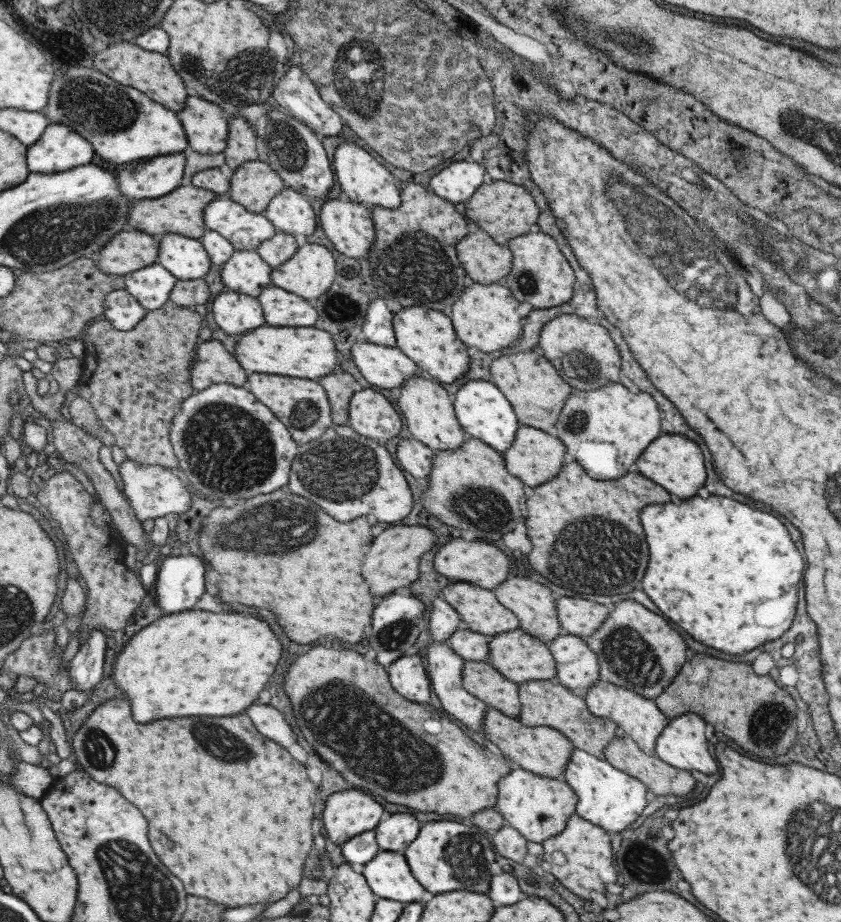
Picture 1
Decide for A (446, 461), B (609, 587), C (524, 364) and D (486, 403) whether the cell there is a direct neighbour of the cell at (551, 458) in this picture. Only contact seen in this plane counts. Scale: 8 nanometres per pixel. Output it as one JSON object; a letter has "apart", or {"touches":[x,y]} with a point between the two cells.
{"A":{"touches":[511,473]},"B":{"touches":[548,479]},"C":{"touches":[535,427]},"D":{"touches":[512,439]}}

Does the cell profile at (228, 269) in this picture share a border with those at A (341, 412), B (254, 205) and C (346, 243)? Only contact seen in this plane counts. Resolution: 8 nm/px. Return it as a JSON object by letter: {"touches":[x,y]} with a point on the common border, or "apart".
{"A":"apart","B":"apart","C":"apart"}

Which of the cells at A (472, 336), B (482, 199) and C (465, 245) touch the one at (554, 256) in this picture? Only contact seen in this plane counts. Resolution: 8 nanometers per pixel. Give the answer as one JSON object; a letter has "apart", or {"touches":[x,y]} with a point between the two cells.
{"A":{"touches":[509,291]},"B":{"touches":[516,236]},"C":{"touches":[510,262]}}

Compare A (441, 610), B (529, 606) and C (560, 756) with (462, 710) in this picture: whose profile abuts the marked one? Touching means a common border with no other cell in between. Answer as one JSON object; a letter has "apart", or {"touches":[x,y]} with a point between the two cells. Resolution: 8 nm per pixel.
{"A":{"touches":[439,641]},"B":"apart","C":{"touches":[482,719]}}

